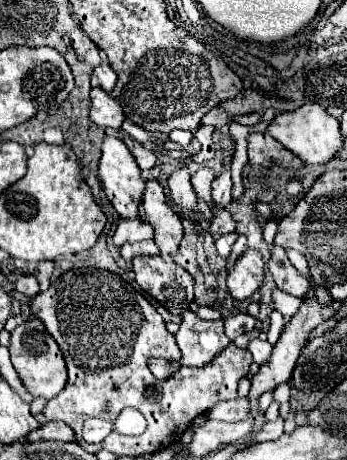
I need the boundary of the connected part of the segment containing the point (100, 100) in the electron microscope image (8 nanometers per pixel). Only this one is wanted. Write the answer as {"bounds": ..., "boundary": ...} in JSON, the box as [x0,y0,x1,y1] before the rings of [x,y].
{"bounds":[90,87,126,129],"boundary":[[[92,87],[90,101],[92,101],[92,105],[90,105],[90,119],[96,125],[120,129],[120,125],[122,125],[122,121],[126,117],[124,117],[122,107],[118,105],[116,99],[112,99],[106,91],[102,91],[98,87]]]}

